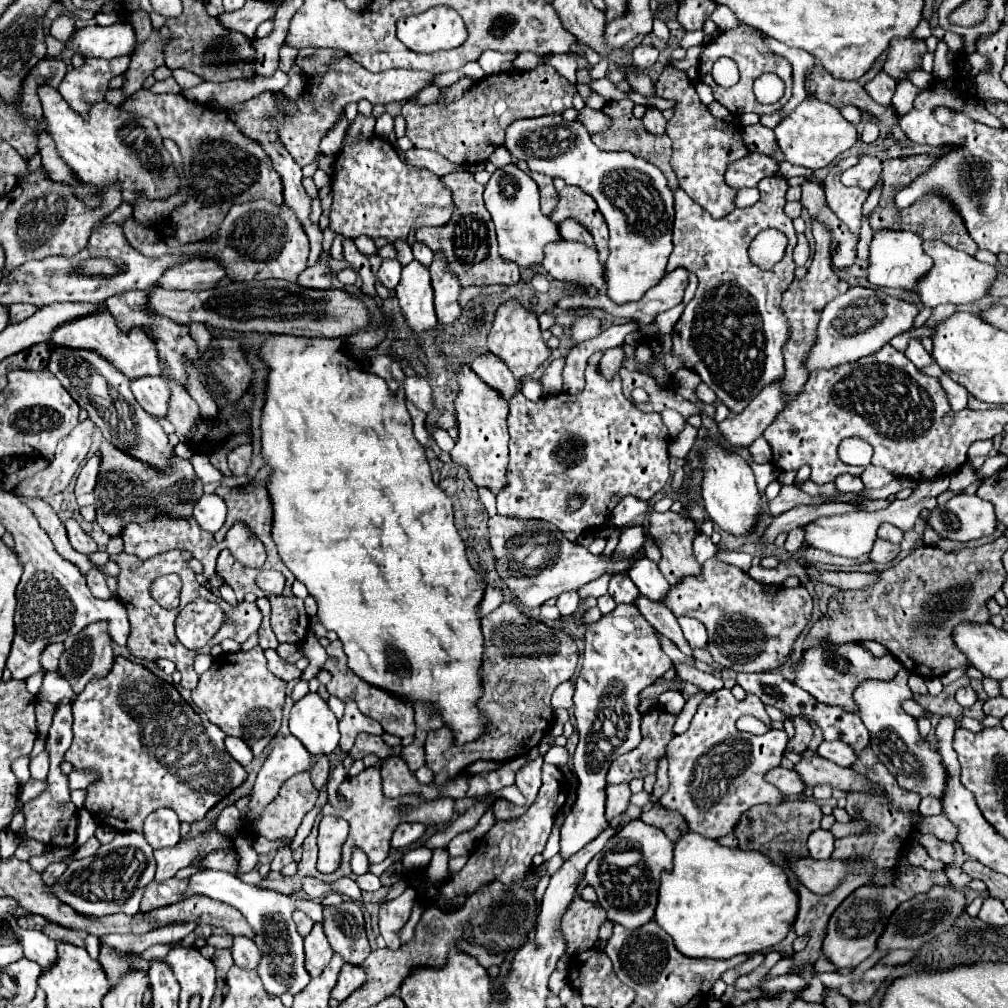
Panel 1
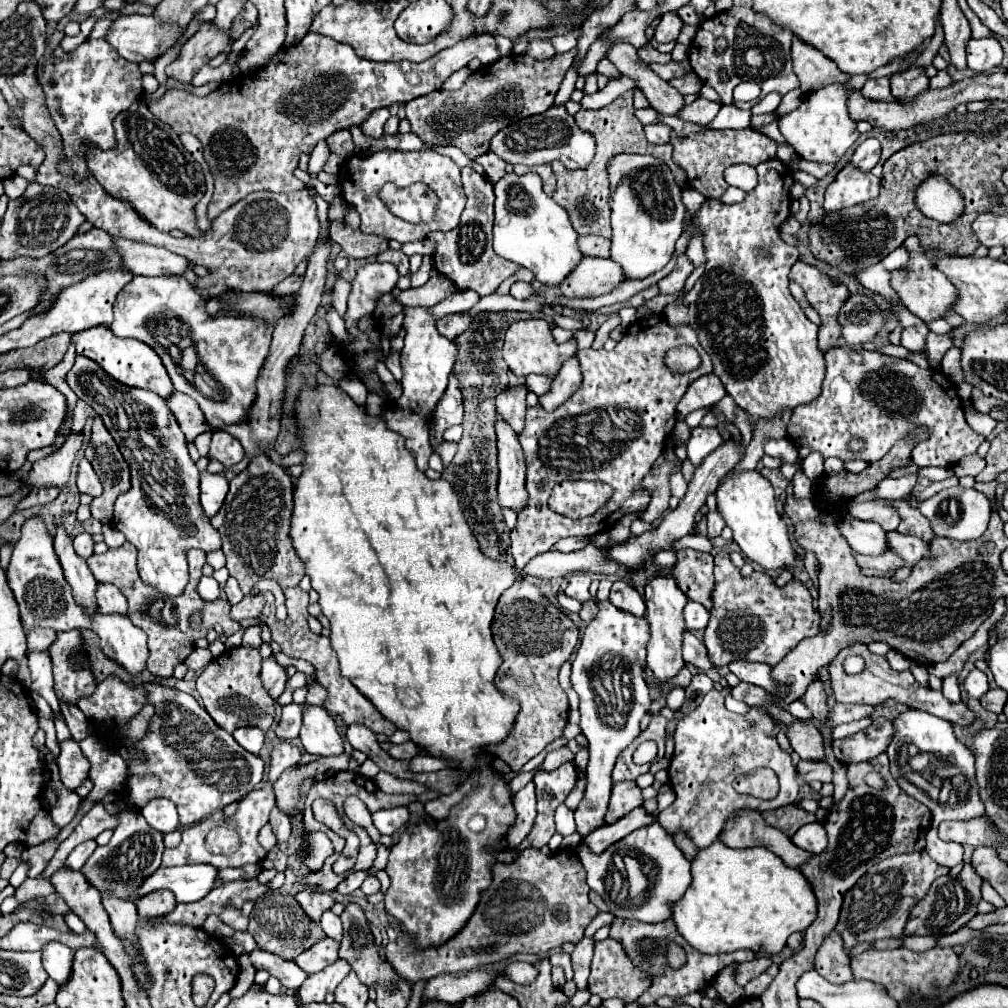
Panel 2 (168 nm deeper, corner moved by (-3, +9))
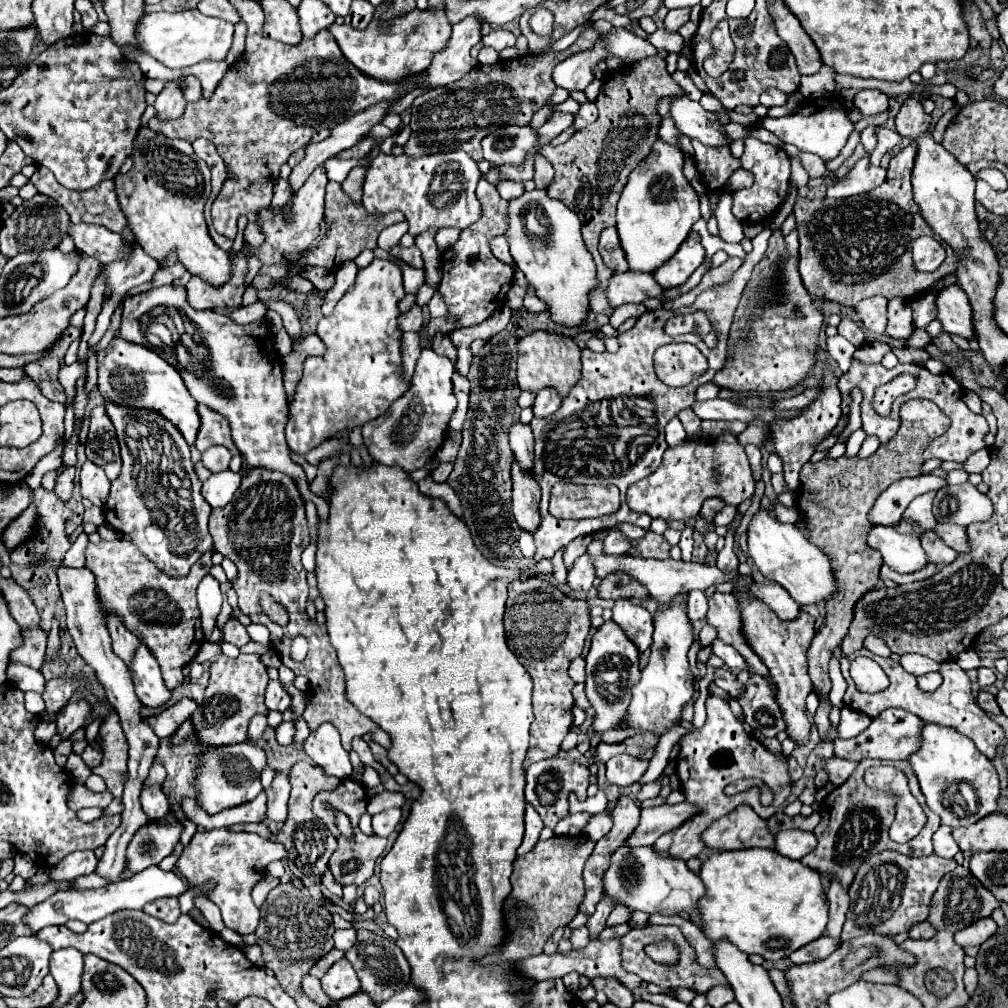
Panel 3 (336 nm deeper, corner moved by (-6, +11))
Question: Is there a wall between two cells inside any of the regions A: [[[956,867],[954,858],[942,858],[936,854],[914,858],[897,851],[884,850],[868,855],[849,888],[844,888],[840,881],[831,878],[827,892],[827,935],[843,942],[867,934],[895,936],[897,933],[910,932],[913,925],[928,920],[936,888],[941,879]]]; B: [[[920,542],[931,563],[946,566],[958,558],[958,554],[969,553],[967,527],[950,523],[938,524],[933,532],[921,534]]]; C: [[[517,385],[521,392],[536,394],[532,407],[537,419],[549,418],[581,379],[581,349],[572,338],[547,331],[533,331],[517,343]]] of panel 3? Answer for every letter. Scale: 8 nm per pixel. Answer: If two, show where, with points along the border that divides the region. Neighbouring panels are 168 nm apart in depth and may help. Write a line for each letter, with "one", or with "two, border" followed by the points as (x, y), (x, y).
A: two, border (847, 888), (849, 907), (842, 923), (840, 940)
B: two, border (935, 531), (937, 535), (959, 553)
C: two, border (537, 394), (542, 388), (550, 387), (563, 399)

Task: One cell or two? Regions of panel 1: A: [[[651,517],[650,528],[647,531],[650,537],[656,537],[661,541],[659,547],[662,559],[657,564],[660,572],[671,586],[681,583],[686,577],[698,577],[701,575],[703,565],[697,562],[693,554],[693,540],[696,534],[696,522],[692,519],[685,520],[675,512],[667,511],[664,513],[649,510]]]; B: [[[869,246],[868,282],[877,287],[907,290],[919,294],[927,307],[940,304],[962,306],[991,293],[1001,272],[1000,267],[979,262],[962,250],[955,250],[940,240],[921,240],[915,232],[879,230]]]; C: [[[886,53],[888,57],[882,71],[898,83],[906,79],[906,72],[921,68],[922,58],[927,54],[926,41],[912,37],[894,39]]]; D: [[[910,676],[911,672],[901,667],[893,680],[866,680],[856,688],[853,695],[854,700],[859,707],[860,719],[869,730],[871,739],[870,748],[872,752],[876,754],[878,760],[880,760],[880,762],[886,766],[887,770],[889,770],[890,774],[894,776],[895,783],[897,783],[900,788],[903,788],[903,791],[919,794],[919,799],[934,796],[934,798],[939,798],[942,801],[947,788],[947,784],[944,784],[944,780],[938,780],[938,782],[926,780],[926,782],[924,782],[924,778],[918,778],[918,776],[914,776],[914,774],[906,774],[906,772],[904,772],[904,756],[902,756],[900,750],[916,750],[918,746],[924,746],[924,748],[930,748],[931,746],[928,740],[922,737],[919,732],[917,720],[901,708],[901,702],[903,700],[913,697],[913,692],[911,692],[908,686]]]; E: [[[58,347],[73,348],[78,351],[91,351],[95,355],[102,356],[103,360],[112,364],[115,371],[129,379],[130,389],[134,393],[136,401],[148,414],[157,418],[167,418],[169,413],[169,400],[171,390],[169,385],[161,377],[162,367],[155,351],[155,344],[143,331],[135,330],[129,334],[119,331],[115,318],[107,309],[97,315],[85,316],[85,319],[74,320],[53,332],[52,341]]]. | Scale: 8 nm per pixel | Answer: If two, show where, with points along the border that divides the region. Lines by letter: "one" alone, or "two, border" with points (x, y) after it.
A: one
B: two, border (923, 241), (922, 248), (933, 263), (916, 286), (919, 293)
C: one
D: one
E: two, border (160, 377), (143, 375), (140, 378), (130, 380)

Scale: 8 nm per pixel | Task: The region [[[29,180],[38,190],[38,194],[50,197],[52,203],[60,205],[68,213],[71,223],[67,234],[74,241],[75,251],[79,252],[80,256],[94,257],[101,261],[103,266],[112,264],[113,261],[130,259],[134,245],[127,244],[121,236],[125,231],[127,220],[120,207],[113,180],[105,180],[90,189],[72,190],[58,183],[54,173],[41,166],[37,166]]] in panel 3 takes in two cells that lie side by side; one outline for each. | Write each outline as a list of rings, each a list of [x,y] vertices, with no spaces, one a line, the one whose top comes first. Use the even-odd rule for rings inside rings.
[[[37,166],[37,169],[32,177],[29,179],[34,187],[38,190],[38,194],[50,197],[52,203],[60,205],[68,213],[70,222],[89,223],[103,226],[110,229],[113,233],[122,234],[127,225],[124,212],[120,207],[118,199],[116,184],[113,180],[105,180],[98,185],[85,190],[72,190],[65,188],[61,183],[58,183],[56,176],[49,169]]]
[[[70,223],[67,234],[74,241],[75,251],[79,252],[80,256],[94,257],[103,263],[103,266],[112,264],[113,261],[130,259],[134,251],[133,244],[127,244],[121,234],[113,233],[110,229],[103,226],[89,223]]]

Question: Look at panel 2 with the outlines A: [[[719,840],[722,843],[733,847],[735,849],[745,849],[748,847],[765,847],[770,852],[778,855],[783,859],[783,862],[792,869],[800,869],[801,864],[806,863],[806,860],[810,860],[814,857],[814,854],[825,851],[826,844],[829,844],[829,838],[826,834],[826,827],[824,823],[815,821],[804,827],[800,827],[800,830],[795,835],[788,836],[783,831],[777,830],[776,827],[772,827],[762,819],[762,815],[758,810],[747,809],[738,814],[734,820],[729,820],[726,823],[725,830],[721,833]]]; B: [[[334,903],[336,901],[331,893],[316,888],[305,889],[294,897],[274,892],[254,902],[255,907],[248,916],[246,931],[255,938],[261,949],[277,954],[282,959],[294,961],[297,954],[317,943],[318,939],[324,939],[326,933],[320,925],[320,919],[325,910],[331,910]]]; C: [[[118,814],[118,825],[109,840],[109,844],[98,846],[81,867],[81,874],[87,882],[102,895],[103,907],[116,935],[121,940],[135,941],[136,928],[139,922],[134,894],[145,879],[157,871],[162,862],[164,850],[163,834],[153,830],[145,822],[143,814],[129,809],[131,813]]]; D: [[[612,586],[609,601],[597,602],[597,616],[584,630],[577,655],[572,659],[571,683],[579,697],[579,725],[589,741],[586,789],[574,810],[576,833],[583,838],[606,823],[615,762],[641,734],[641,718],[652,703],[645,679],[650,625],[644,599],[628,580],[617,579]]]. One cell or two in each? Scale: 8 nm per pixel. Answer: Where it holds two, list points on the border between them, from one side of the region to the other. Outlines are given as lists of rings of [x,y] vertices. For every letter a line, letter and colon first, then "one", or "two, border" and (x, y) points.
A: two, border (791, 836), (790, 838), (798, 846), (814, 853)
B: two, border (295, 897), (304, 914), (311, 920), (319, 922)
C: two, border (102, 895), (111, 894), (126, 901), (133, 900)
D: two, border (608, 601), (622, 610), (639, 616), (645, 616)

